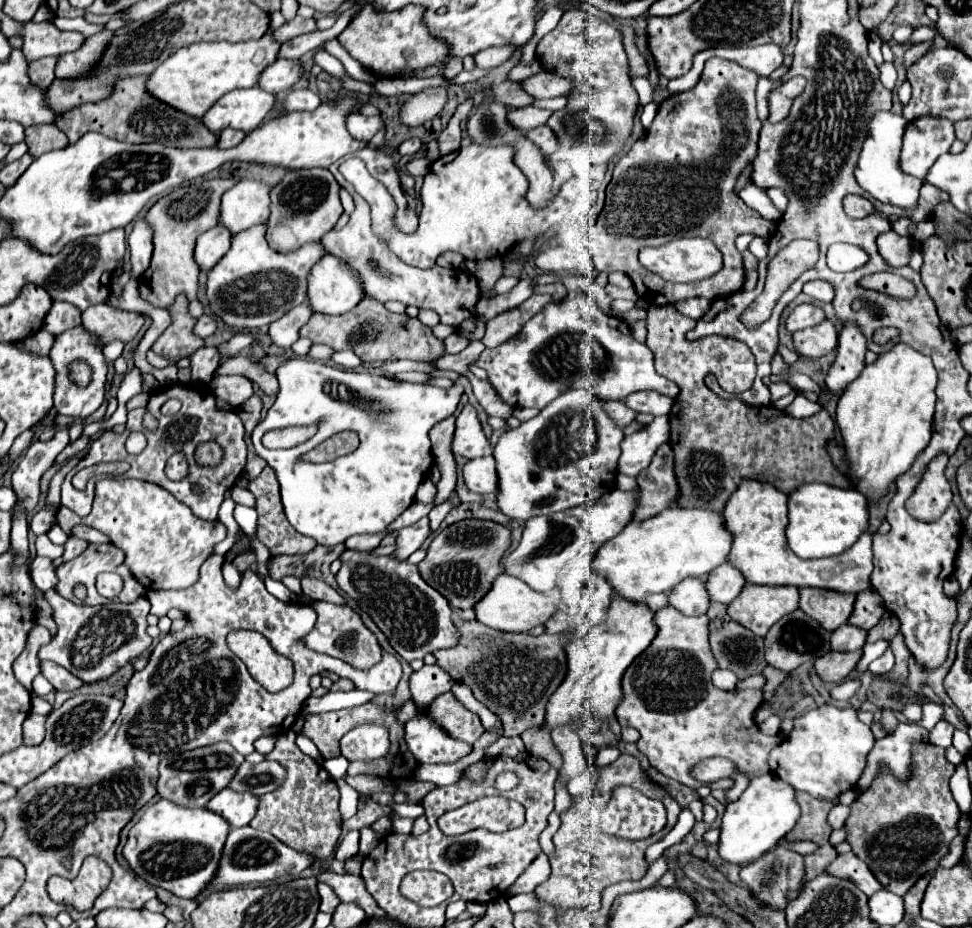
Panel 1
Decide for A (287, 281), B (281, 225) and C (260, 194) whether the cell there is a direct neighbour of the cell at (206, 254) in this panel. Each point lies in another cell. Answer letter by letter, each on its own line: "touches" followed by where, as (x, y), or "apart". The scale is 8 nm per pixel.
A: touches (224, 255)
B: apart
C: touches (226, 228)

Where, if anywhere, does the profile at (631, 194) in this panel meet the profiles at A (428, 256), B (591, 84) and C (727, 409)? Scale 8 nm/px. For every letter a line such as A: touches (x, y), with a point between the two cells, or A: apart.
A: touches (561, 211)
B: touches (589, 141)
C: touches (660, 305)

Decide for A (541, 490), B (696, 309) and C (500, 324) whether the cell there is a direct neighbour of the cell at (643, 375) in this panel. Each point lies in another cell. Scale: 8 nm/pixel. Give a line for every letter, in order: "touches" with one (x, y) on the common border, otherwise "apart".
A: touches (574, 387)
B: apart
C: touches (521, 328)

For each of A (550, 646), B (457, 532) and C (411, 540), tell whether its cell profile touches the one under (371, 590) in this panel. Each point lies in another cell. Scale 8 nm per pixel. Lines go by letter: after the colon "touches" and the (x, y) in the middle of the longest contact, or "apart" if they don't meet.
A: touches (456, 643)
B: touches (433, 587)
C: touches (398, 558)

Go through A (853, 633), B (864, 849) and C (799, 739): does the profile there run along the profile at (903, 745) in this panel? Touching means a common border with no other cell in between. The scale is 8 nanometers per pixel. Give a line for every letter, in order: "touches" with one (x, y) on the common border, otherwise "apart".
A: apart
B: touches (891, 770)
C: touches (865, 764)

